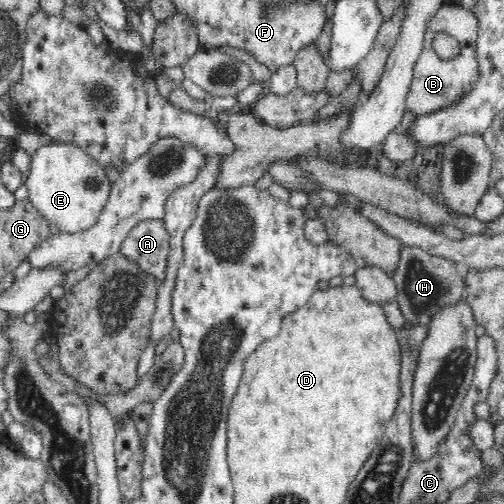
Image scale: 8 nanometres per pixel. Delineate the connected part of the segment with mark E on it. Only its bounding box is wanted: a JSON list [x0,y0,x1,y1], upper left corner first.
[26,139,111,232]

